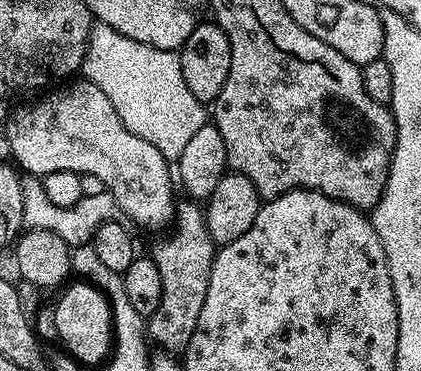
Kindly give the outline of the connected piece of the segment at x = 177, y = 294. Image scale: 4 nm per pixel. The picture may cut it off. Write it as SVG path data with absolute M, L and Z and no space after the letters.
M178 203L172 219L170 236L165 236L151 251L155 266L159 266L159 278L163 278L163 302L159 310L147 317L147 336L158 344L158 349L169 354L184 353L191 342L191 334L199 322L199 310L203 310L203 298L207 294L207 282L211 274L215 245L205 221L205 209L200 203Z

